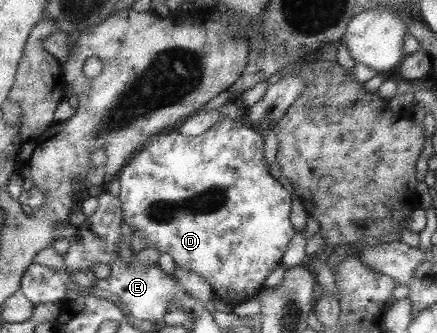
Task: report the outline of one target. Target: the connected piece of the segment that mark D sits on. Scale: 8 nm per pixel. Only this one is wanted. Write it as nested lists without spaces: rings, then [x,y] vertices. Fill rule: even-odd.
[[[219,118],[210,128],[201,130],[198,136],[182,136],[176,128],[162,131],[136,151],[130,160],[116,174],[119,184],[118,201],[121,207],[121,220],[130,230],[137,230],[144,238],[145,246],[153,246],[159,254],[168,254],[174,261],[175,268],[198,275],[208,281],[215,297],[230,306],[252,299],[262,287],[264,279],[278,264],[284,247],[295,233],[289,221],[291,199],[288,192],[268,173],[263,159],[264,133],[245,123],[244,120]]]

